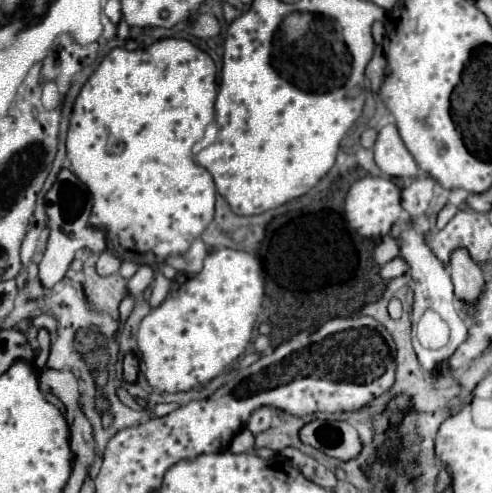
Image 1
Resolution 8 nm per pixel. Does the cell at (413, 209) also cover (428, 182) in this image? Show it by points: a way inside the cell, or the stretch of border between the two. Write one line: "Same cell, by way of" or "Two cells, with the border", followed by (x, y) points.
Same cell, by way of (410, 194)

